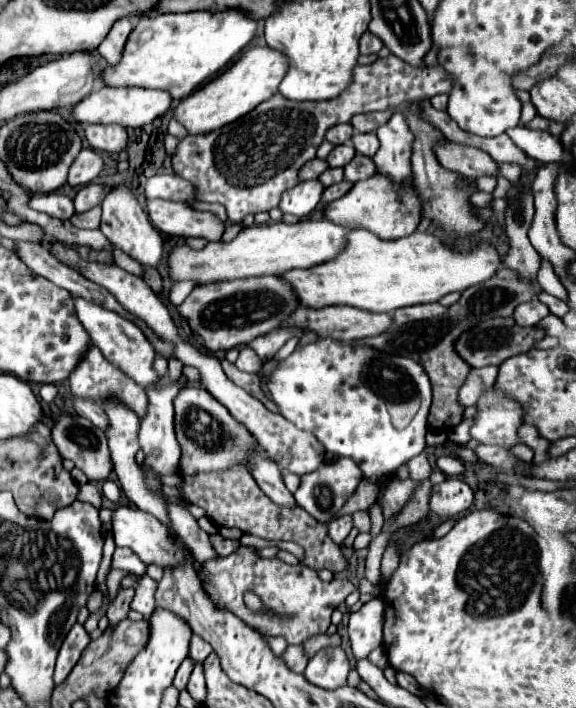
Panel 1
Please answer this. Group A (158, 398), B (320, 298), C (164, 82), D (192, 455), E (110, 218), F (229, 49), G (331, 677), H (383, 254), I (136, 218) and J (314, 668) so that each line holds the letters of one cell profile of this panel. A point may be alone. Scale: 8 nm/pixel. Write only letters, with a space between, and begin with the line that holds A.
A
B H
C F
D
E I
G J

